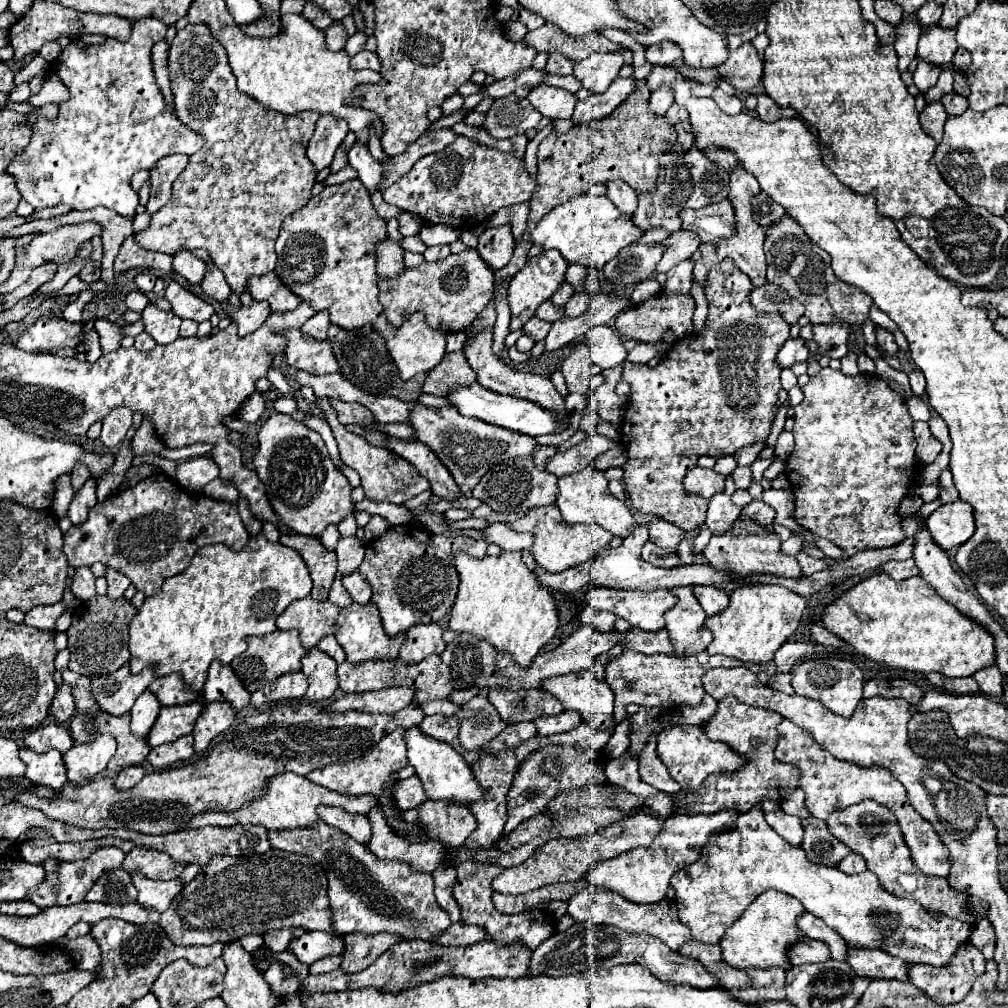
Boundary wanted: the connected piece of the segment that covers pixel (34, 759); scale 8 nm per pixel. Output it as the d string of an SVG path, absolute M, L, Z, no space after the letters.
M20 748L20 758L28 766L26 778L40 786L62 788L66 784L66 770L62 764L62 754L50 748L48 752L32 752L30 748Z

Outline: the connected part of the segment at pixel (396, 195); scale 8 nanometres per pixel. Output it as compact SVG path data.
M458 136L442 152L422 156L398 184L386 188L382 194L388 204L420 216L428 224L448 224L468 230L482 224L504 206L530 202L534 190L536 178L528 174L522 160L472 138Z

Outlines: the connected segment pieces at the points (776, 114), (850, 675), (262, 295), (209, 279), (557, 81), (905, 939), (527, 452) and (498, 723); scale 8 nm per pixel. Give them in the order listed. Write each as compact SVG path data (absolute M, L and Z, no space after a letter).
M766 94L758 96L758 108L756 108L756 112L758 112L758 118L764 120L764 122L776 122L776 120L780 120L780 118L794 118L794 116L796 116L794 110L778 106L778 104L776 104L772 98L768 98Z
M840 656L810 658L802 664L798 664L796 670L792 672L792 676L794 676L792 686L794 686L796 694L820 700L828 710L832 710L834 714L838 714L842 718L850 718L856 710L856 704L862 698L862 686L864 686L862 670L854 662L842 660Z
M276 272L252 278L248 282L248 292L254 300L266 300L272 312L288 312L300 304L300 298L282 284Z
M194 250L194 254L200 260L206 260L206 264L208 264L208 276L204 276L204 280L200 284L202 290L204 290L204 294L210 296L210 298L214 298L214 300L218 300L218 302L224 302L228 298L228 294L230 294L230 286L228 286L224 274L212 264L212 258L208 256L208 252Z
M548 76L548 78L544 80L544 84L564 88L564 90L568 90L568 92L572 92L572 94L576 94L578 88L582 86L580 80L576 80L576 76Z
M762 808L740 814L736 828L712 836L704 844L700 858L676 872L670 884L676 890L680 922L690 928L694 940L708 944L718 944L752 900L766 890L778 890L798 898L808 912L836 930L848 946L882 948L908 962L946 966L956 954L956 948L970 936L970 924L948 916L928 916L918 902L886 892L878 876L870 870L848 876L838 868L812 864L800 846L792 846L768 826Z
M416 404L416 408L412 410L412 416L408 418L408 424L416 434L416 440L426 444L442 460L442 464L456 480L460 494L464 496L468 496L474 490L474 486L492 466L508 458L532 456L534 450L538 448L532 436L524 436L488 422L480 422L476 418L466 418L452 406L428 408L428 406Z
M484 694L466 702L458 714L460 720L460 744L466 750L478 750L498 736L506 724L500 720L496 708Z

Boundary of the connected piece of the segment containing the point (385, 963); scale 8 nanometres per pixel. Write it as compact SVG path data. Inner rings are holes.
M420 940L420 944L408 944L406 942L396 942L388 952L376 958L374 964L370 964L366 970L356 972L348 976L344 970L334 970L328 974L318 974L318 976L306 976L300 992L334 992L334 990L360 990L368 986L378 986L386 988L390 992L402 992L404 988L412 988L424 982L432 982L440 976L468 976L474 980L480 978L522 978L528 974L530 968L530 948L504 948L500 944L492 944L492 940L484 940L472 946L460 946L460 948L444 948L440 944L426 944Z

